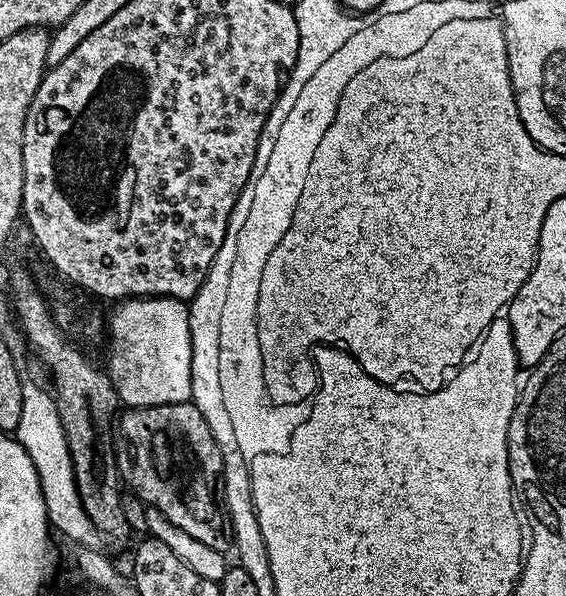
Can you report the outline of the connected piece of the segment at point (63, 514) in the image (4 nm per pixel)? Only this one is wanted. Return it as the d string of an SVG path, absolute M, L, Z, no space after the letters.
M23 383L22 405L20 406L20 426L16 439L22 443L36 474L40 478L40 490L44 494L44 506L51 525L64 535L75 540L78 546L94 546L100 540L100 533L94 527L84 506L80 502L78 487L74 481L72 458L68 454L68 442L64 438L64 426L60 422L58 401L49 391L38 384Z

